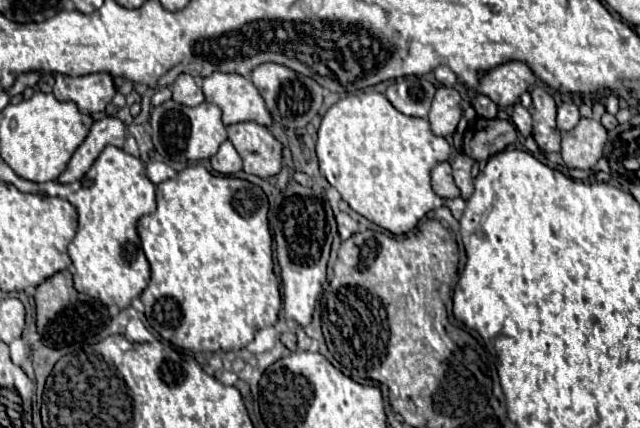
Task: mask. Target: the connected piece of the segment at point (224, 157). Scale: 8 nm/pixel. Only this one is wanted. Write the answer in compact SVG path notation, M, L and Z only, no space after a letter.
M226 140L226 142L220 146L220 150L210 158L210 164L212 164L212 168L214 168L216 172L226 174L226 176L236 174L236 172L242 170L242 158L238 156L236 148L234 148L228 140Z

